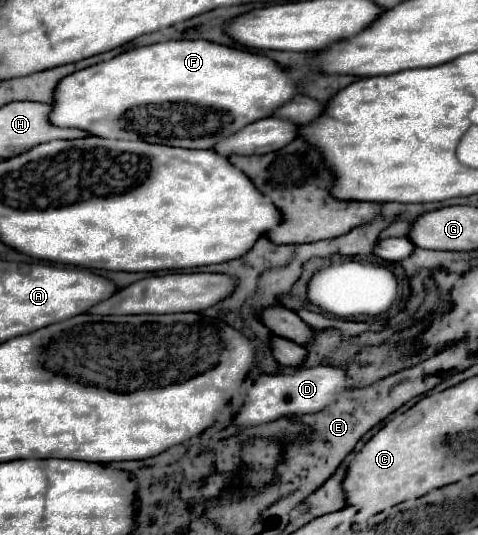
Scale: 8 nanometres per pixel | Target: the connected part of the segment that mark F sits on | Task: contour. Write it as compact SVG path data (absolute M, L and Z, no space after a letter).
M169 40L127 50L107 62L77 70L53 90L49 122L57 128L79 128L99 138L143 140L151 144L207 150L219 138L235 134L243 126L271 116L271 110L299 92L299 82L273 60L245 50L213 44L207 40Z

